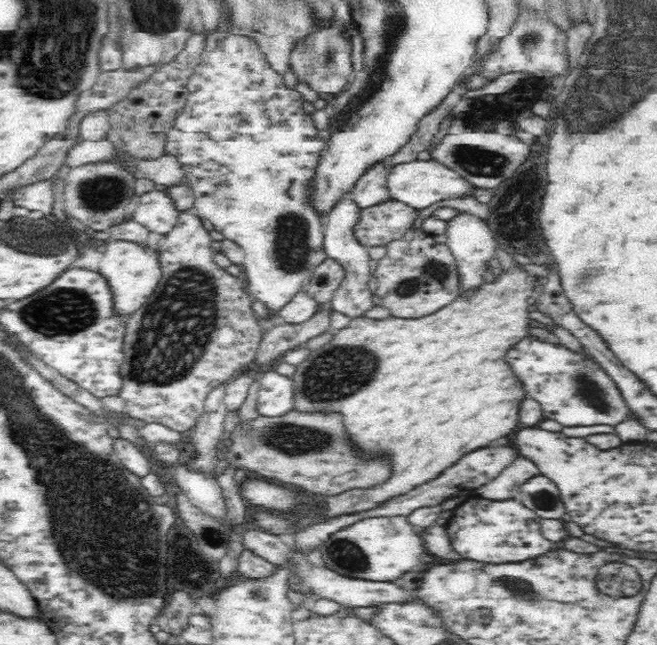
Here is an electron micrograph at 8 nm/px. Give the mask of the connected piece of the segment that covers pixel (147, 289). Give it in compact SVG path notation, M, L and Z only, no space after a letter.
M109 241L105 247L96 272L106 282L106 287L110 291L109 308L111 308L111 314L119 320L122 318L126 320L132 312L136 312L140 308L140 304L158 286L160 273L156 263L156 252L149 248L142 249L142 246L132 245L132 243L125 241Z

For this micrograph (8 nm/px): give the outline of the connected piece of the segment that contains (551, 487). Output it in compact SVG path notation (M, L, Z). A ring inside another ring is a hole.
M536 475L529 478L526 482L520 483L517 490L518 500L540 518L561 519L566 513L559 488L547 476Z

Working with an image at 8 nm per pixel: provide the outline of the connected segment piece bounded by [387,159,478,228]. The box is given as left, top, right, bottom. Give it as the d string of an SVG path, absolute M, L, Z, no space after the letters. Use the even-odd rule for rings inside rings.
M413 160L394 166L387 176L387 191L391 199L401 202L407 208L413 208L415 212L414 224L416 228L422 227L422 212L438 202L446 200L462 200L468 196L474 196L478 187L468 179L460 176L455 170L438 162Z

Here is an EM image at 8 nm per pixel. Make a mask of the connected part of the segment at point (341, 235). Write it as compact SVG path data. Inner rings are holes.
M347 197L342 202L338 202L336 208L330 212L330 216L322 221L324 223L324 236L322 236L321 250L324 251L326 259L336 263L342 269L344 276L342 277L342 282L334 290L330 304L332 304L332 308L336 312L352 319L364 317L368 309L373 307L368 287L368 277L371 275L368 267L368 262L370 261L368 250L366 247L358 245L352 239L352 233L350 233L350 227L354 226L356 219L360 218L360 212L360 208Z

